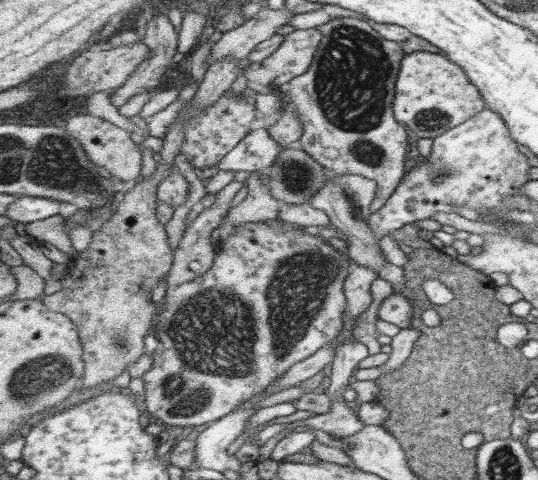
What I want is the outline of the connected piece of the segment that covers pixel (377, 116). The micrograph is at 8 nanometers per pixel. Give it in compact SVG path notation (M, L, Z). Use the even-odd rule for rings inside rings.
M360 18L328 19L317 29L323 34L323 41L313 65L306 74L283 86L281 95L290 98L303 120L304 130L300 141L308 154L338 174L360 174L379 182L378 198L370 208L372 213L377 213L398 190L407 172L404 163L409 158L410 134L395 114L398 74L406 53L401 42L384 38L373 24Z

